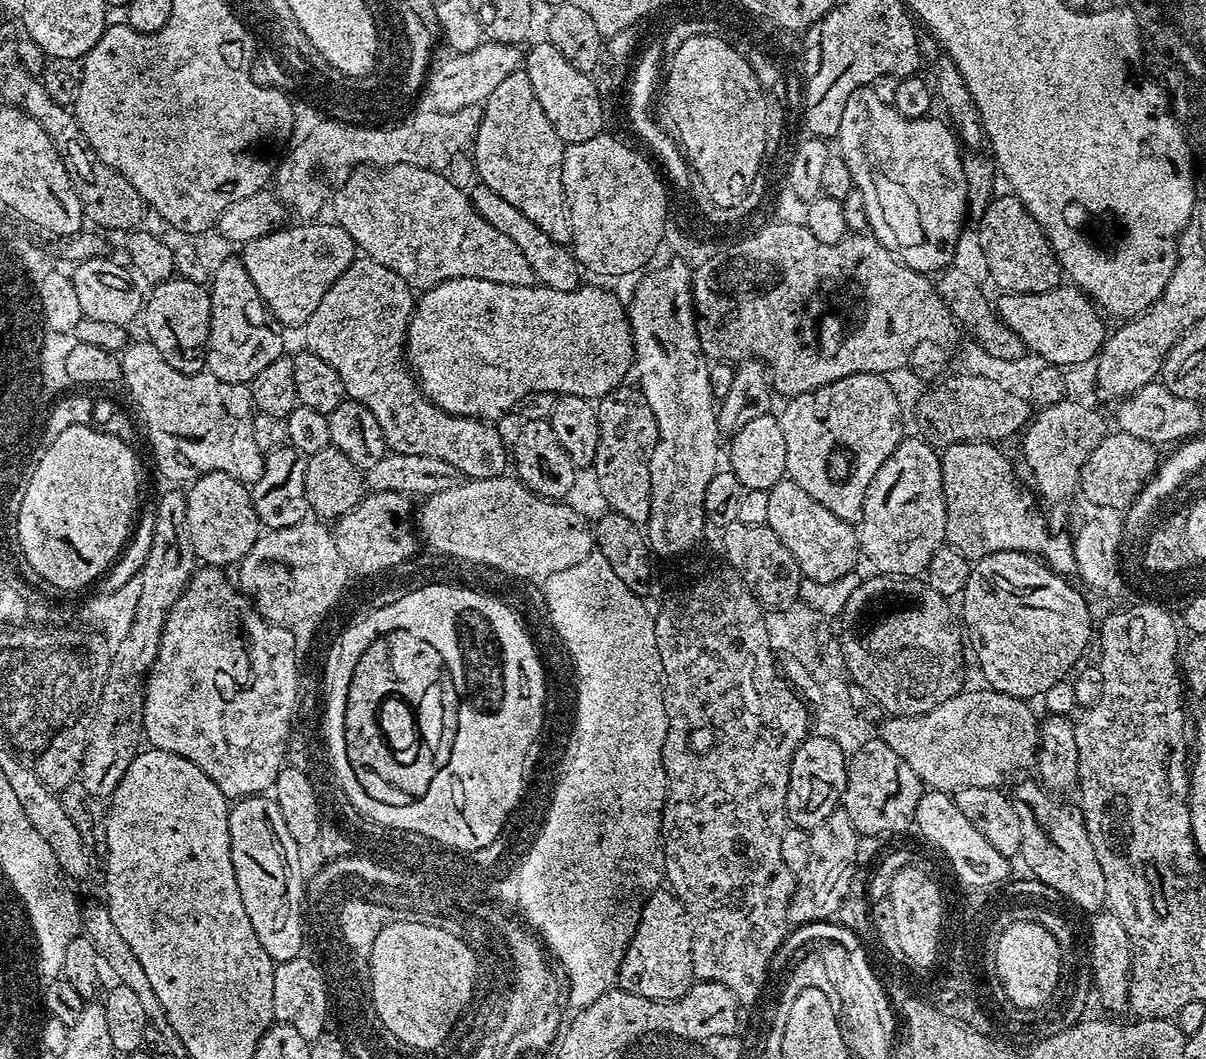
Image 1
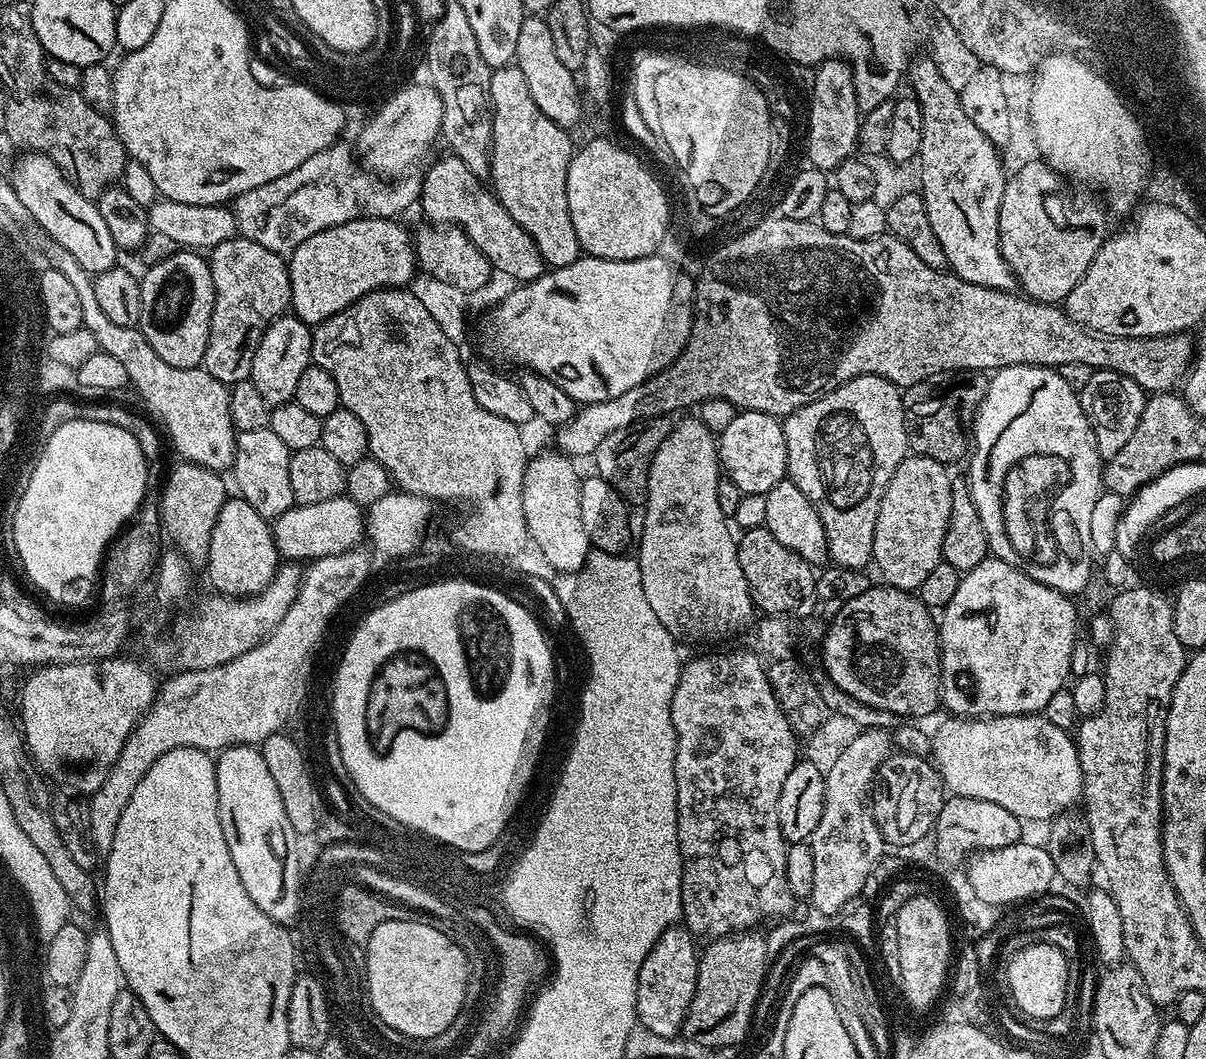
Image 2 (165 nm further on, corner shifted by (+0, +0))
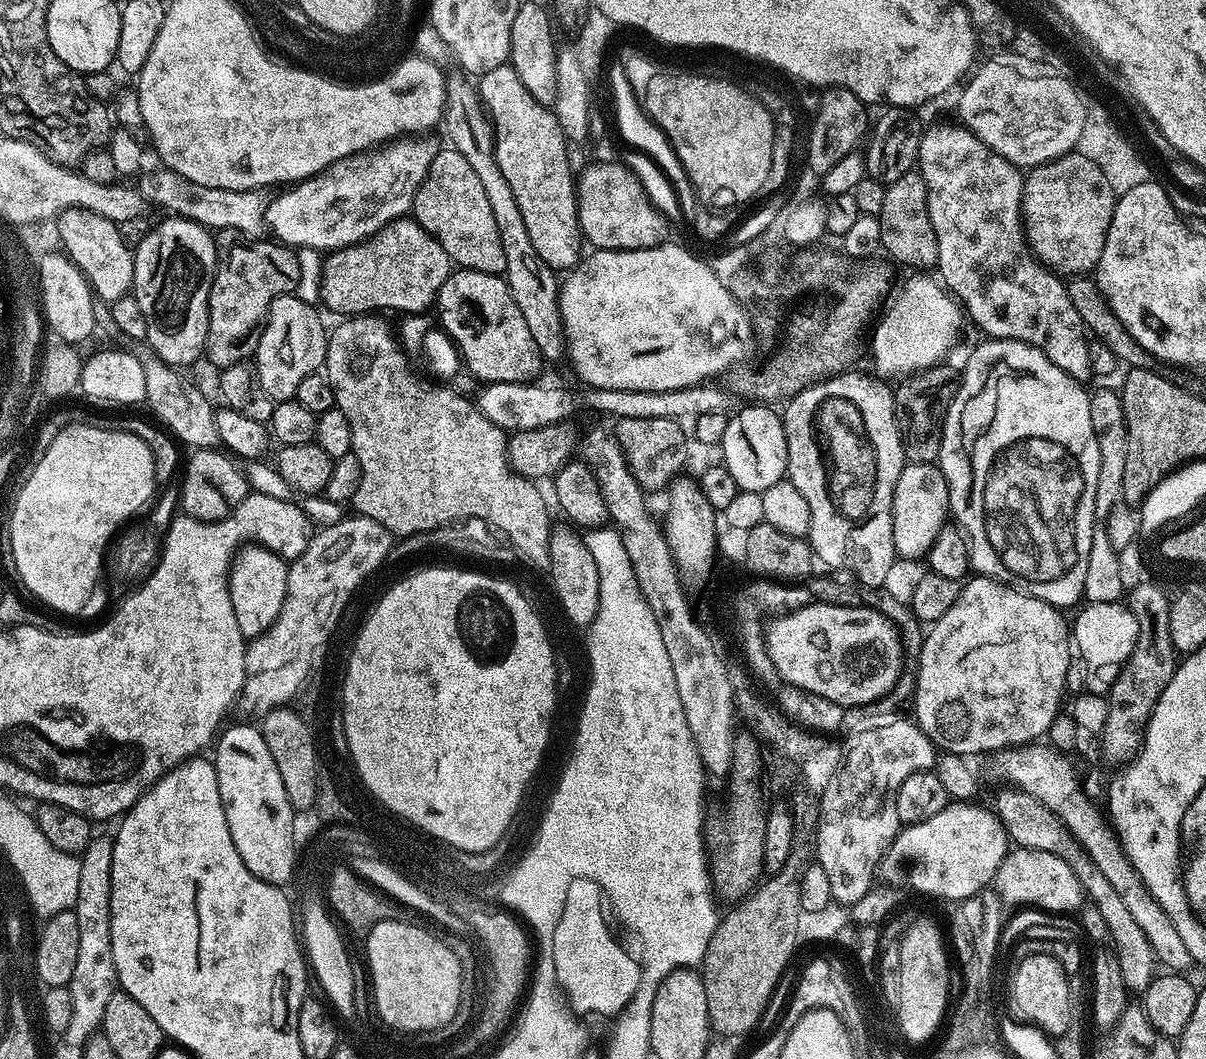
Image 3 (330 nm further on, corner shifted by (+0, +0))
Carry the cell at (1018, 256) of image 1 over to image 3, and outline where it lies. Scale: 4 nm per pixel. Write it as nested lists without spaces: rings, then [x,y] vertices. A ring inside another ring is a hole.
[[[1077,150],[1031,169],[1025,175],[1021,211],[1032,251],[1062,276],[1093,271],[1101,260],[1117,199],[1100,167]]]

